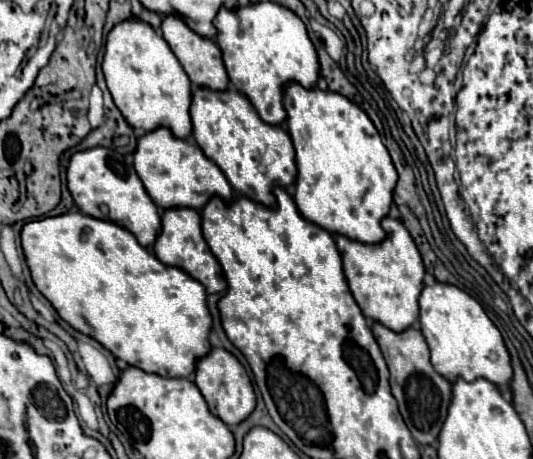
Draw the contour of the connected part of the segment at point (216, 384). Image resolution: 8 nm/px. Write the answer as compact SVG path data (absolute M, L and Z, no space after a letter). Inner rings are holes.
M212 348L206 356L196 360L194 382L200 388L204 400L208 402L210 412L220 420L224 420L228 426L242 422L256 406L256 396L244 366L238 362L236 356L232 356L224 348Z

